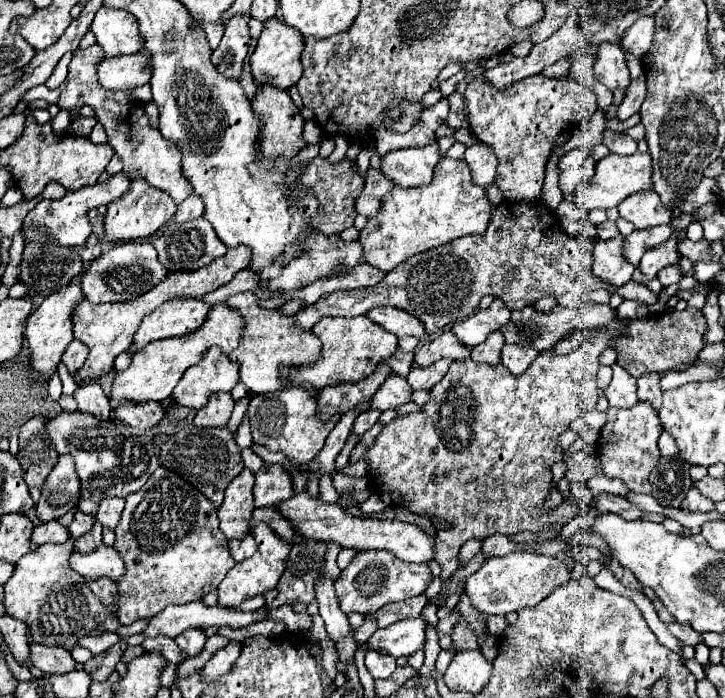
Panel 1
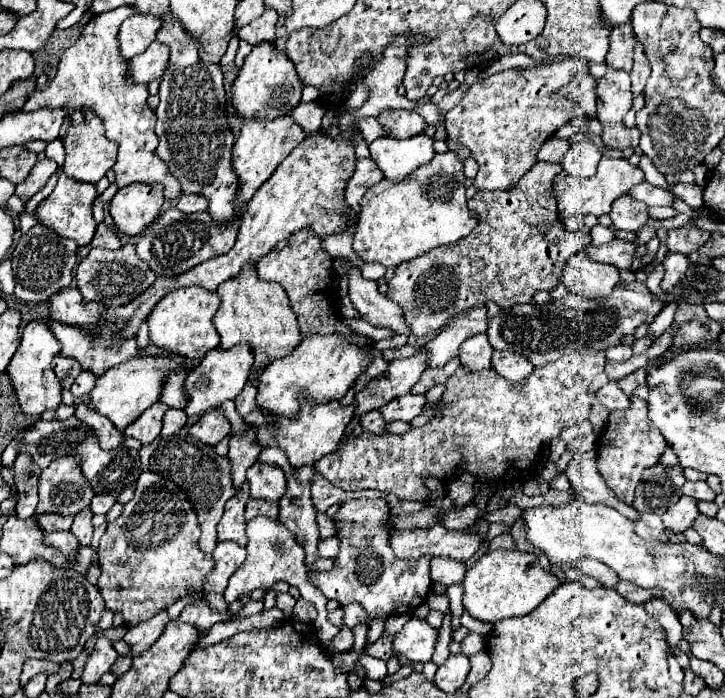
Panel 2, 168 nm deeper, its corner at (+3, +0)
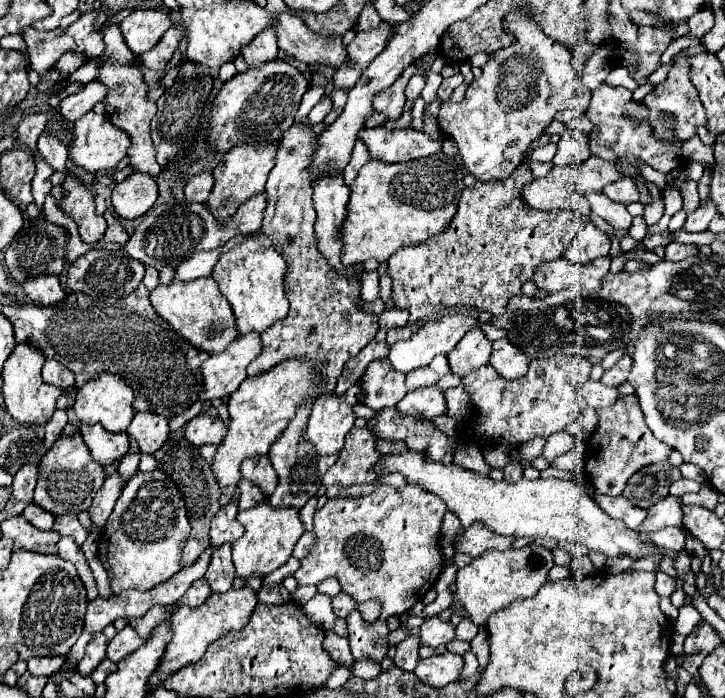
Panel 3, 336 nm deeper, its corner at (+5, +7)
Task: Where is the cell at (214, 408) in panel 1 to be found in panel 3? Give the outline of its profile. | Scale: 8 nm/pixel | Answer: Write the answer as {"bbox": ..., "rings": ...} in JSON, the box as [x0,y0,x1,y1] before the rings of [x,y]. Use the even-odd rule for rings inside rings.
{"bbox":[184,414,228,448],"rings":[[[198,414],[184,426],[184,438],[196,448],[202,444],[220,444],[226,432],[228,428],[224,422],[210,414]]]}

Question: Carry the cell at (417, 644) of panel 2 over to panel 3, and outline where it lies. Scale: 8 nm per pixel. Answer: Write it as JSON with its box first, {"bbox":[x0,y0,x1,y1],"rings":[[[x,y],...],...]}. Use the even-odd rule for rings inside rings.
{"bbox":[420,616,456,648],"rings":[[[440,616],[428,618],[420,628],[420,642],[430,648],[438,648],[440,644],[448,644],[454,638],[456,638],[454,626],[450,622],[444,622]]]}

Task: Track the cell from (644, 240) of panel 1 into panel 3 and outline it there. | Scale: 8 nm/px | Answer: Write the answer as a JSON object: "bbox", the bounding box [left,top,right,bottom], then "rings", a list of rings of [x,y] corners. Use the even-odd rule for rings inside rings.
{"bbox":[562,220,610,264],"rings":[[[590,220],[576,232],[572,244],[562,254],[572,264],[586,264],[600,256],[608,256],[610,238],[598,230]]]}

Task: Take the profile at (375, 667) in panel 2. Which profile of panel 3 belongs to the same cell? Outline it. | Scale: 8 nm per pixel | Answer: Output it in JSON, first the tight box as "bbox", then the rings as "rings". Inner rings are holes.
{"bbox":[294,486,446,662],"rings":[[[376,486],[374,492],[358,498],[330,498],[316,514],[314,514],[314,544],[306,558],[300,562],[300,568],[294,572],[298,586],[314,584],[318,586],[322,580],[334,576],[340,580],[342,590],[350,594],[358,604],[370,598],[382,602],[382,614],[374,624],[362,620],[360,612],[354,610],[346,618],[348,622],[348,640],[354,660],[358,658],[374,658],[380,662],[388,652],[388,626],[386,620],[390,616],[400,616],[408,612],[414,604],[418,604],[424,594],[436,584],[440,572],[444,570],[444,556],[440,548],[440,528],[446,514],[446,506],[438,496],[424,492],[422,488],[406,486],[396,490],[392,486]]]}

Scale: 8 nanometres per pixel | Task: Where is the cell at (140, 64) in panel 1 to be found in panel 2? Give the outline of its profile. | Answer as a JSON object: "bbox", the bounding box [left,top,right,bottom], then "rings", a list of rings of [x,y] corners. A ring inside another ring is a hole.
{"bbox":[128,41,168,85],"rings":[[[154,41],[148,47],[148,51],[128,61],[128,79],[134,85],[156,81],[162,77],[166,63],[168,63],[168,47],[162,45],[160,41]]]}

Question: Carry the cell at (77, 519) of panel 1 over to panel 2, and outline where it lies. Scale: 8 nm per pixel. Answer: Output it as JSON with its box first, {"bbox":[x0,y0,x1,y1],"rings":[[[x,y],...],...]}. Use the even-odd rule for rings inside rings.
{"bbox":[38,515,74,531],"rings":[[[38,515],[38,525],[44,531],[70,531],[74,517],[62,517],[62,515]]]}

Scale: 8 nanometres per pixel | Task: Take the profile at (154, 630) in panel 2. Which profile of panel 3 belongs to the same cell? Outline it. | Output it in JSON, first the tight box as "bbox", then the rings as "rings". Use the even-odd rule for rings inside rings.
{"bbox":[106,626,144,662],"rings":[[[126,626],[124,630],[120,630],[112,642],[108,642],[108,650],[106,650],[106,658],[110,658],[112,662],[120,662],[124,656],[132,654],[136,648],[140,648],[144,644],[144,638],[140,638],[136,634],[136,630],[132,626]]]}

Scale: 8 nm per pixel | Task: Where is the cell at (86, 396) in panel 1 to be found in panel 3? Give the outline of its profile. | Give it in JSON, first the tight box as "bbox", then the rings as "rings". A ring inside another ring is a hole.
{"bbox":[80,424,128,466],"rings":[[[100,424],[80,426],[80,432],[84,436],[84,442],[86,442],[92,458],[102,466],[114,464],[128,452],[126,432],[112,434],[112,432],[106,432]]]}

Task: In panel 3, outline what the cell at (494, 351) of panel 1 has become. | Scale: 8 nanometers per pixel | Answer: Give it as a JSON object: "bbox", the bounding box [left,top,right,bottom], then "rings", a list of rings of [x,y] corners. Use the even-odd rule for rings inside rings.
{"bbox":[448,326,492,376],"rings":[[[474,326],[464,334],[464,338],[456,344],[456,348],[448,354],[450,372],[458,376],[466,376],[480,366],[488,364],[492,352],[492,342],[486,338],[486,334],[480,330],[480,326]]]}

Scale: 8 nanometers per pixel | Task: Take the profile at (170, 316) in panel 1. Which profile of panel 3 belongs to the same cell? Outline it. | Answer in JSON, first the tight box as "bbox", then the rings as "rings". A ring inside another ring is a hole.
{"bbox":[150,278,238,352],"rings":[[[198,278],[192,282],[174,280],[170,286],[158,286],[150,292],[150,302],[178,334],[204,352],[222,352],[232,340],[238,338],[234,312],[212,278]]]}

